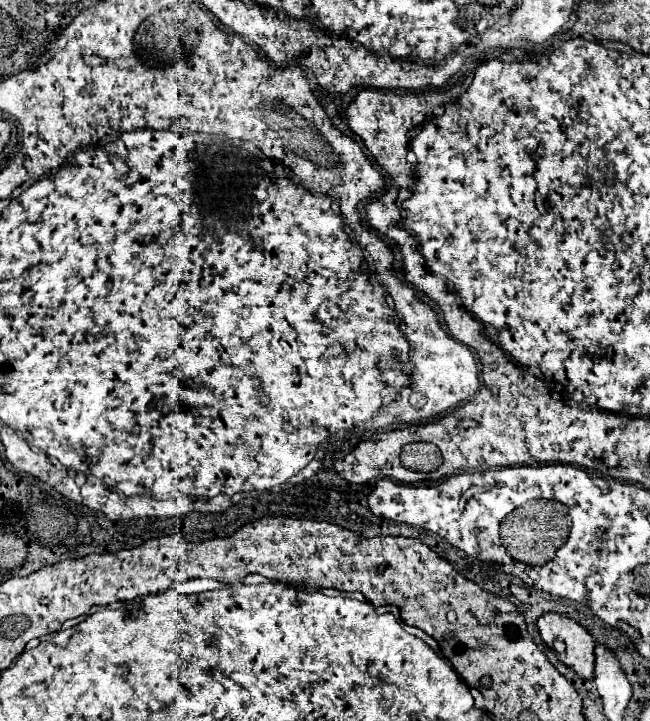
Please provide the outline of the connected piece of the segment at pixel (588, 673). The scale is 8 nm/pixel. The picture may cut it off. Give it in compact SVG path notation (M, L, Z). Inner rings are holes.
M546 612L536 622L542 640L552 648L554 640L560 640L566 644L566 650L558 654L558 658L576 670L578 676L584 680L592 680L594 676L594 638L590 632L580 626L576 620L558 614L558 612Z

